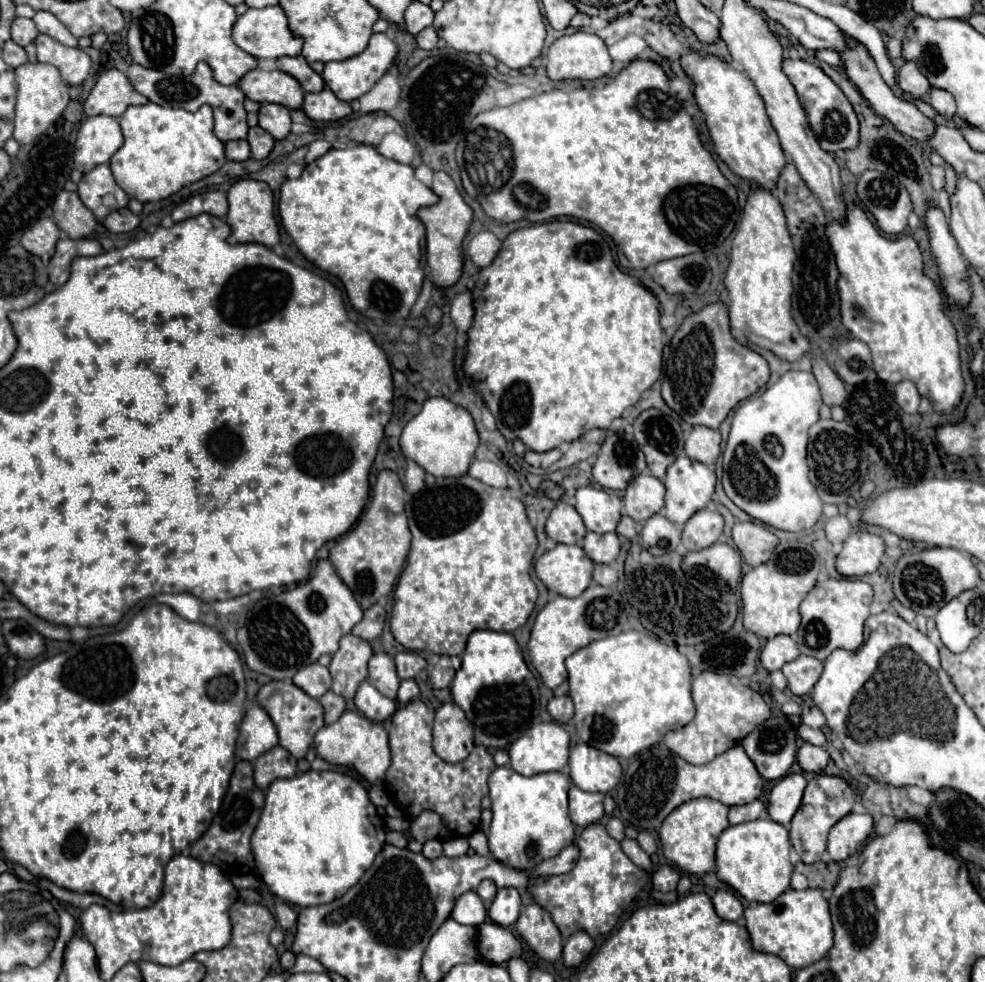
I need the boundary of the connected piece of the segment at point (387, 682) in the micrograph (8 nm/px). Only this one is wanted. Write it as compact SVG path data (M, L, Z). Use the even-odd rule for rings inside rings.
M374 653L374 657L370 659L370 665L368 665L368 671L370 671L368 683L372 687L376 687L382 695L396 699L396 693L400 687L400 677L396 673L396 665L394 665L392 657L386 653Z

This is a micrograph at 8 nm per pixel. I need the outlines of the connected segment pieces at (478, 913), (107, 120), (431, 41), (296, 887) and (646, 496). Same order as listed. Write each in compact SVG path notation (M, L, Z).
M468 891L456 899L450 917L462 925L478 927L486 919L486 905L474 891Z
M108 115L88 117L78 131L74 147L74 167L82 173L88 173L96 165L108 163L122 143L124 137L118 119Z
M426 27L426 29L422 29L422 31L416 35L416 43L418 43L420 49L436 49L438 37L436 37L434 27Z
M306 771L292 779L276 779L268 787L260 823L252 833L252 853L258 875L274 895L310 907L330 903L356 885L384 847L384 835L376 807L354 777L338 771Z
M650 473L636 475L624 493L624 513L634 521L646 521L664 507L664 485Z

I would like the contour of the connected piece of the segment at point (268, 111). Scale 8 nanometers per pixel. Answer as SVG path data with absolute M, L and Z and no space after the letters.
M264 103L258 111L260 127L270 133L274 139L284 139L290 133L290 111L284 105Z

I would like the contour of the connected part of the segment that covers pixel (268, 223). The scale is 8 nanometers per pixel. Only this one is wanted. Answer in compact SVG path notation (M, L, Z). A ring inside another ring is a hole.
M240 179L228 191L228 215L226 223L232 227L232 235L228 237L230 243L260 243L266 247L274 247L280 243L278 223L274 219L274 195L268 183L254 181L254 179Z

